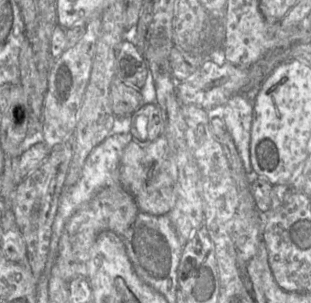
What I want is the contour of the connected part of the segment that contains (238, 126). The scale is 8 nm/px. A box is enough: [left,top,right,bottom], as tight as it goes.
[206,95,254,177]

